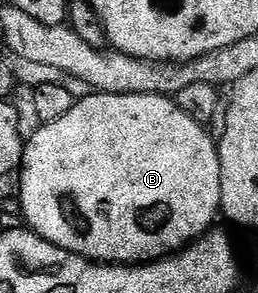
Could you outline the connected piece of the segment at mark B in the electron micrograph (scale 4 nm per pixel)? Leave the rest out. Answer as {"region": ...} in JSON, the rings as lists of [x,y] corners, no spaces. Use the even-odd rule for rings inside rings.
{"region":[[[91,93],[84,99],[77,99],[73,107],[58,121],[37,126],[33,135],[27,136],[24,144],[24,161],[18,172],[20,178],[20,207],[28,218],[27,226],[46,241],[80,255],[93,263],[105,265],[143,265],[166,259],[191,247],[213,230],[212,227],[222,215],[222,169],[220,148],[214,135],[205,124],[199,123],[184,112],[175,98],[166,95],[106,95]]]}

